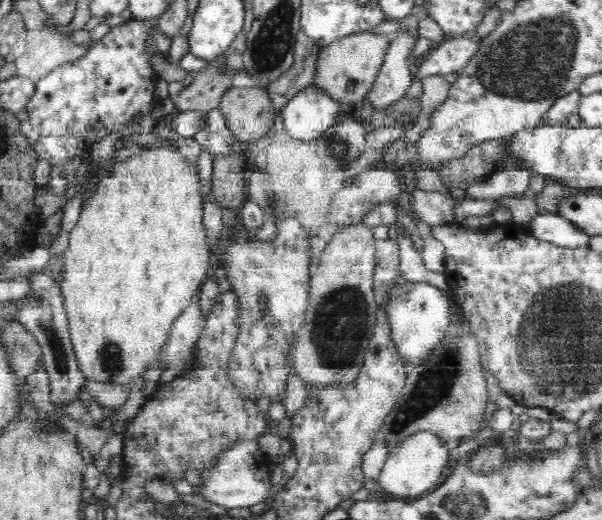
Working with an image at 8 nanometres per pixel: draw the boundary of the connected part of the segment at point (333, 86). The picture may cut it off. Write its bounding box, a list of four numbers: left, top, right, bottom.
[312,31,389,108]

